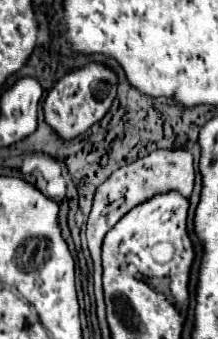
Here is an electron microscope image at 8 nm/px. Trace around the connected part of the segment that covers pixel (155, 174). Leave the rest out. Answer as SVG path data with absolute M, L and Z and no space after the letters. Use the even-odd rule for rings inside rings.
M157 149L157 151L151 151L149 155L133 161L133 163L119 167L103 185L97 187L97 193L93 199L93 209L91 209L89 219L87 219L87 243L89 243L93 263L95 263L95 297L103 295L101 243L103 243L105 233L109 229L113 229L113 225L125 213L129 213L133 207L149 201L151 197L155 197L159 193L179 191L183 197L189 197L191 189L193 189L193 181L195 181L195 167L193 167L191 153L187 153L185 149Z

